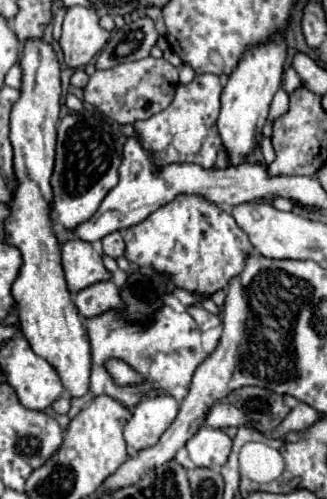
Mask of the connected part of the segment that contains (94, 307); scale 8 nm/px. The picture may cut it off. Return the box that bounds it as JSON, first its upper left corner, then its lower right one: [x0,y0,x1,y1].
[76,281,120,319]

